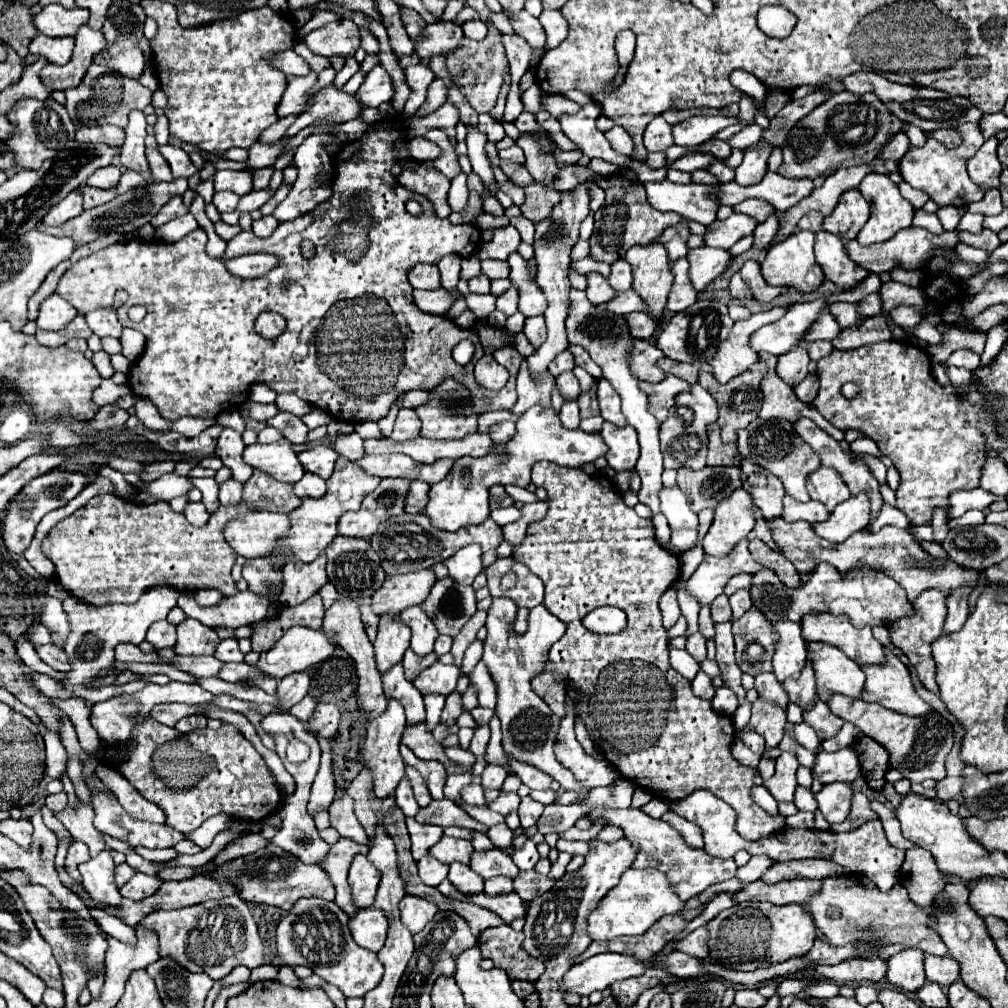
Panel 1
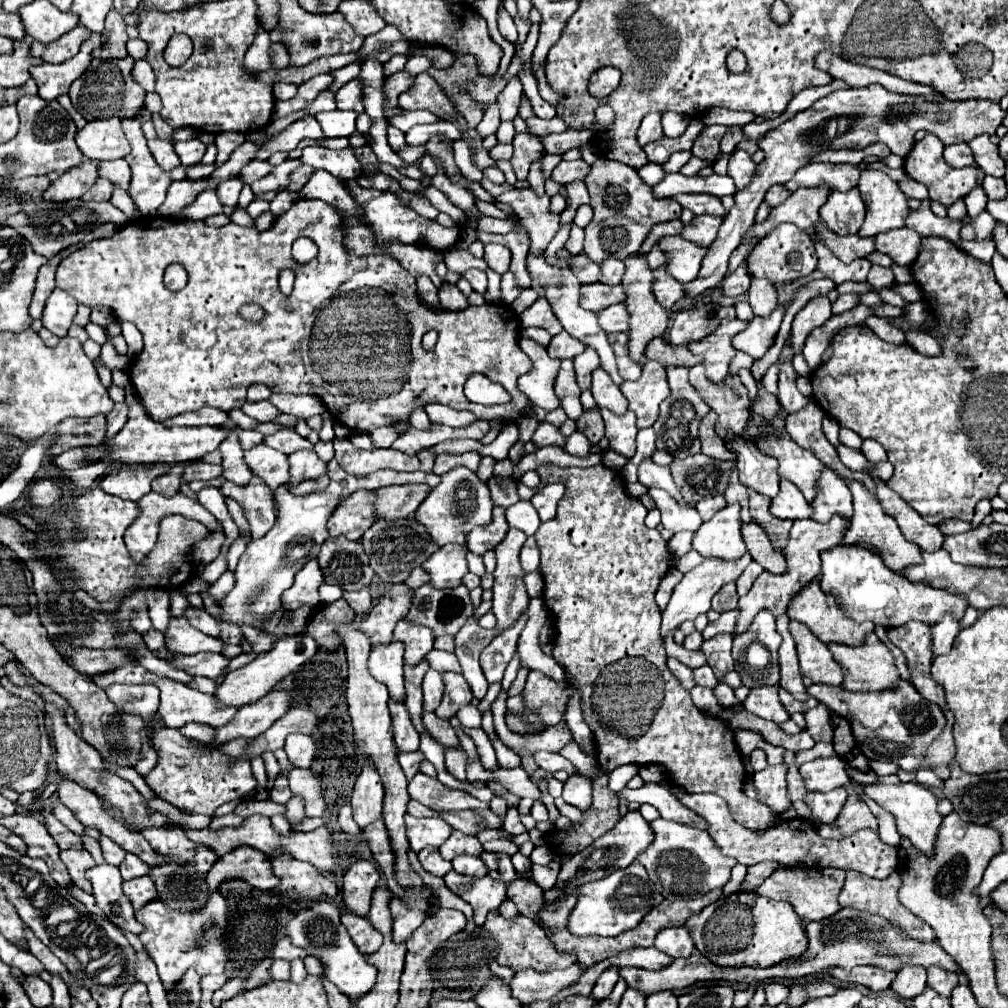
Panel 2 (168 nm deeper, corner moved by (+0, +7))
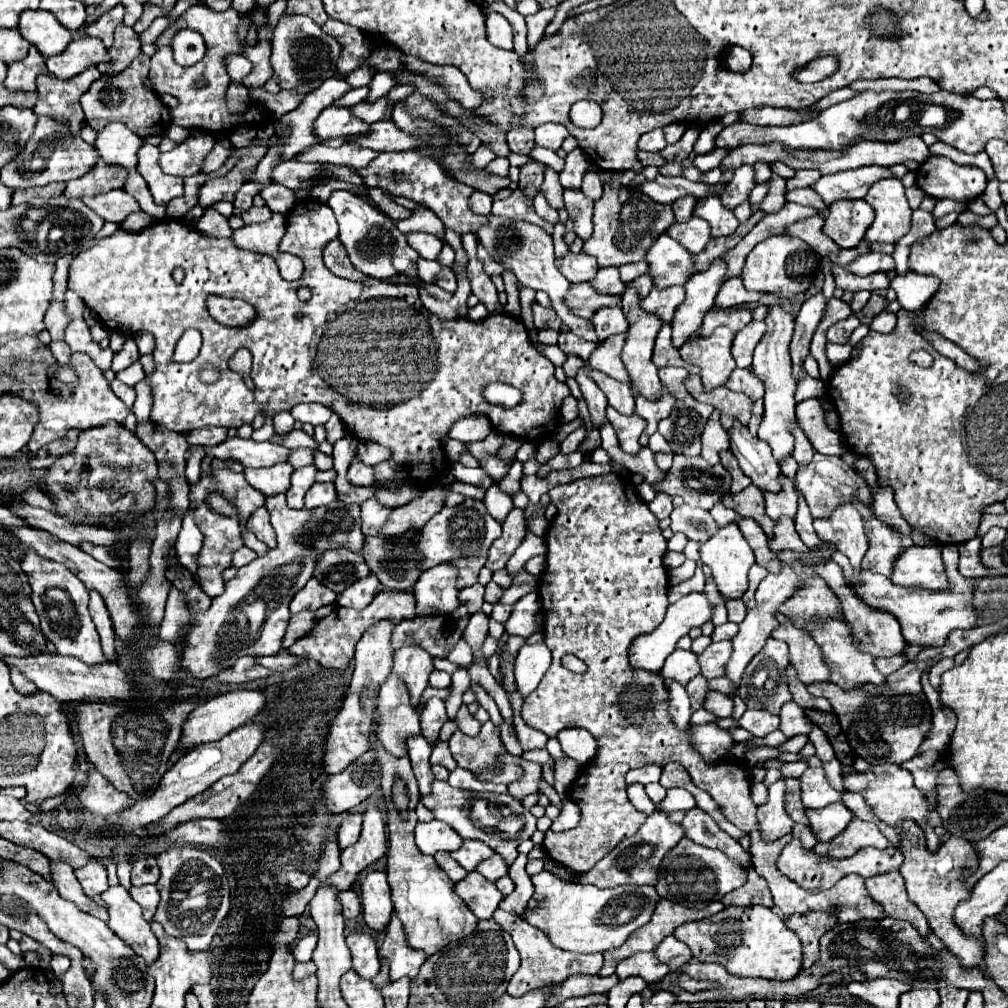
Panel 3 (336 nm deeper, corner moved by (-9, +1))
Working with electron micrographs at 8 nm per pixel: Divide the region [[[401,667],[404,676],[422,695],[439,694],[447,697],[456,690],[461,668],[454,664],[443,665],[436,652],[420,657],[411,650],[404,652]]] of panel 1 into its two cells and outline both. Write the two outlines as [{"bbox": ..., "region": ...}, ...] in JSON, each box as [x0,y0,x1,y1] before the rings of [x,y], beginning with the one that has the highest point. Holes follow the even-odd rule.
[{"bbox":[401,650,438,683],"region":[[[411,650],[405,651],[401,662],[405,678],[409,683],[413,683],[414,678],[420,676],[431,665],[434,665],[436,660],[438,660],[436,652],[420,657],[411,652]]]},{"bbox":[413,660,461,697],"region":[[[436,660],[434,665],[425,669],[422,674],[414,678],[413,684],[422,695],[439,694],[447,697],[456,690],[461,668],[454,664],[443,665]]]}]

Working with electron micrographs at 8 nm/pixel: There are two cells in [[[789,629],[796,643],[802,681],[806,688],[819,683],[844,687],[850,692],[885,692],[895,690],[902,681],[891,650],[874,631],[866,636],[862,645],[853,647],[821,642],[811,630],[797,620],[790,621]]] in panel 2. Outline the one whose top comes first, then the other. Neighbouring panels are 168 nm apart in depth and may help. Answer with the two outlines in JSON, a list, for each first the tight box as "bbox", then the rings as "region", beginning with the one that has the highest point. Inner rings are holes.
[{"bbox":[789,620,843,688],"region":[[[797,620],[790,621],[789,629],[796,643],[804,687],[809,688],[816,683],[842,687],[843,668],[834,659],[828,644],[821,642],[811,630]]]},{"bbox":[828,631,900,692],"region":[[[872,631],[866,636],[862,645],[858,647],[845,646],[844,644],[829,643],[828,647],[834,655],[834,659],[841,664],[843,668],[844,680],[842,687],[850,692],[885,692],[885,690],[895,690],[900,681],[899,670],[895,664],[894,656],[888,649],[886,643]]]}]

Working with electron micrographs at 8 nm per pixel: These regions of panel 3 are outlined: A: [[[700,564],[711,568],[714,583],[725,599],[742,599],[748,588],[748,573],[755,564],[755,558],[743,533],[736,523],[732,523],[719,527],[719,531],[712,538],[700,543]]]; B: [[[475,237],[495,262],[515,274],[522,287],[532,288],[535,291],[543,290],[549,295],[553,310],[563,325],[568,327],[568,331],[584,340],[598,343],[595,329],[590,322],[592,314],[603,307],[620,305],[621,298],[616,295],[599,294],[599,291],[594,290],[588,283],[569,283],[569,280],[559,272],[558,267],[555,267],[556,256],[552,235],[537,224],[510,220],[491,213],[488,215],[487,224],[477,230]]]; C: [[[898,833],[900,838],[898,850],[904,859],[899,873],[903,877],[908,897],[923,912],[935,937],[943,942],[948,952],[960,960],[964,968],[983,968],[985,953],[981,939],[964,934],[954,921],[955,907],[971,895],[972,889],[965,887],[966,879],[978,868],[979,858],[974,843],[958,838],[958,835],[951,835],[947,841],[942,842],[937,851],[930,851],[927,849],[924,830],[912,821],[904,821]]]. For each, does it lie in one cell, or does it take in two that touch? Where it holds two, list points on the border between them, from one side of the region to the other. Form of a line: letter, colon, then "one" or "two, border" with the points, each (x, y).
A: one
B: two, border (571, 283), (563, 294), (565, 304), (576, 314), (589, 319)
C: one

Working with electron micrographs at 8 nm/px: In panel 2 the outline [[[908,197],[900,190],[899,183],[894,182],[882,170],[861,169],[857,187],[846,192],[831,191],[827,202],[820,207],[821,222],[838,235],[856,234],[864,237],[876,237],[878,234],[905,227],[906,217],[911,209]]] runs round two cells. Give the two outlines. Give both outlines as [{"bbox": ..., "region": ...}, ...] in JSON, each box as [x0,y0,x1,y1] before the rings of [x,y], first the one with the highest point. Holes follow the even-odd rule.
[{"bbox":[857,169,911,237],"region":[[[861,169],[857,190],[865,202],[865,219],[858,236],[876,237],[878,234],[905,227],[911,209],[908,197],[882,170]]]},{"bbox":[819,187,865,236],"region":[[[857,187],[851,188],[846,192],[833,190],[830,196],[828,196],[827,202],[820,207],[819,215],[821,222],[823,222],[827,228],[830,228],[832,232],[842,236],[856,234],[860,231],[865,219],[865,202],[859,190],[857,190]]]}]

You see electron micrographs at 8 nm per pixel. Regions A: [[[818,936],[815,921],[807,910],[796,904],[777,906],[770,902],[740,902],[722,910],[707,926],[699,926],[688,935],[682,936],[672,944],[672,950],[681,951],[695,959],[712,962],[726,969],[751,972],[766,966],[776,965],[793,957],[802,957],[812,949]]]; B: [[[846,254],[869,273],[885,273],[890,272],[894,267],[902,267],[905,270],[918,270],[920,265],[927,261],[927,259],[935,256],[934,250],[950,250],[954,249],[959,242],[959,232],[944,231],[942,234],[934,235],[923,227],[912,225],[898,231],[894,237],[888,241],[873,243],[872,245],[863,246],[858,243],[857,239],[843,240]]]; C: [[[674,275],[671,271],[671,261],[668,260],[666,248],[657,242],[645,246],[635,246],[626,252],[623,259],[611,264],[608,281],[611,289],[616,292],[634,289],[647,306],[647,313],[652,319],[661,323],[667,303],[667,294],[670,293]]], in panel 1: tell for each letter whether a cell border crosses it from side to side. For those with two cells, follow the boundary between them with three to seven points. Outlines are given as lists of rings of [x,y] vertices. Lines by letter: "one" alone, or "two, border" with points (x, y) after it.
A: two, border (707, 926), (708, 935), (706, 943), (708, 953), (706, 960)
B: one
C: two, border (625, 258), (630, 266), (632, 287)

